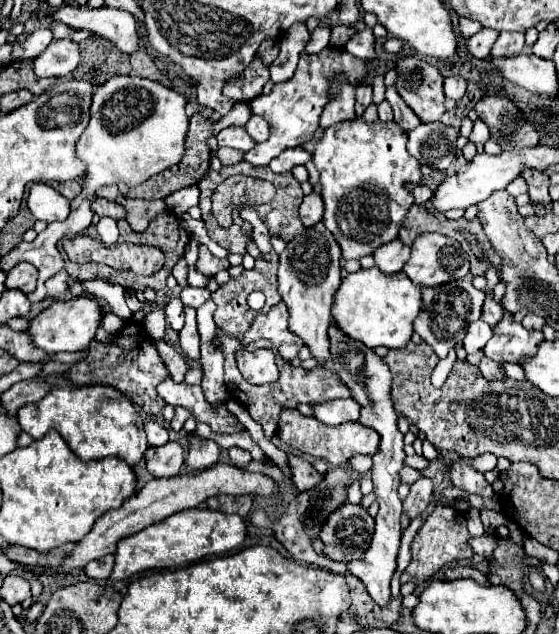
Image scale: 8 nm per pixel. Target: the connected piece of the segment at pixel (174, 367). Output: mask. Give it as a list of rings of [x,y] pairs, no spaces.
[[[157,340],[155,346],[157,346],[157,352],[161,354],[171,378],[175,382],[183,382],[185,374],[189,370],[189,358],[183,352],[179,352],[175,346],[171,346],[171,344],[163,342],[163,340]]]

